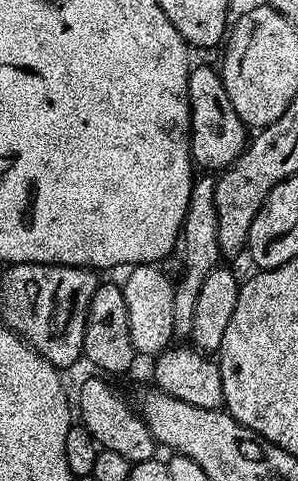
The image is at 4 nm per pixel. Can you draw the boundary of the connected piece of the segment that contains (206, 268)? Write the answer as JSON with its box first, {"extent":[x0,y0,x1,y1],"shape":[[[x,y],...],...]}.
{"extent":[173,175,222,338],"shape":[[[209,175],[196,178],[192,182],[189,207],[186,208],[181,234],[181,253],[183,249],[184,273],[176,282],[173,297],[173,329],[175,337],[188,338],[193,327],[194,308],[197,305],[198,292],[201,291],[205,279],[218,268],[222,253],[217,243],[217,209],[216,209],[216,180]]]}

